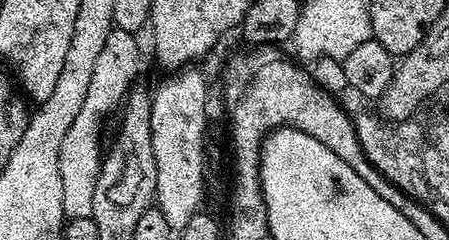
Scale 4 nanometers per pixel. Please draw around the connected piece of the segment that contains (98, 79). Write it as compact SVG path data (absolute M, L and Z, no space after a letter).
M117 29L107 35L107 43L103 43L103 51L99 51L99 60L95 63L95 71L87 87L87 99L83 99L83 107L79 110L79 115L75 115L75 123L71 123L71 127L67 127L67 135L63 135L59 151L59 175L63 175L66 183L92 183L99 175L103 160L101 124L104 123L105 116L117 104L118 108L134 88L133 80L141 69L141 49L137 46L137 40L134 34Z

